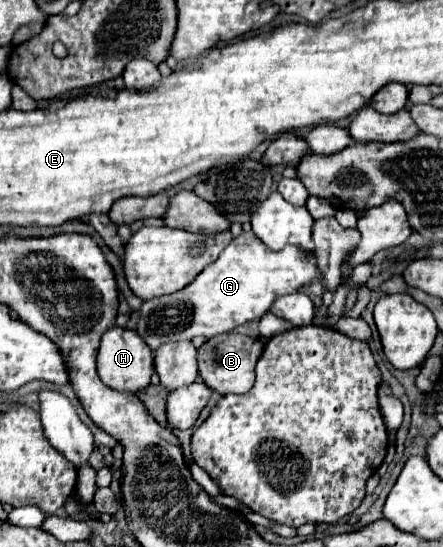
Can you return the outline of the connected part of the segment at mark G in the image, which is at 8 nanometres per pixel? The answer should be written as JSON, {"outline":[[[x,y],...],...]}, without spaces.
{"outline":[[[240,233],[222,251],[218,261],[208,265],[190,285],[172,295],[144,301],[138,309],[140,319],[136,323],[136,333],[152,351],[178,337],[190,339],[194,335],[214,337],[228,333],[246,321],[260,319],[276,297],[296,293],[318,273],[314,255],[308,257],[292,245],[282,251],[272,251],[254,233]]]}

